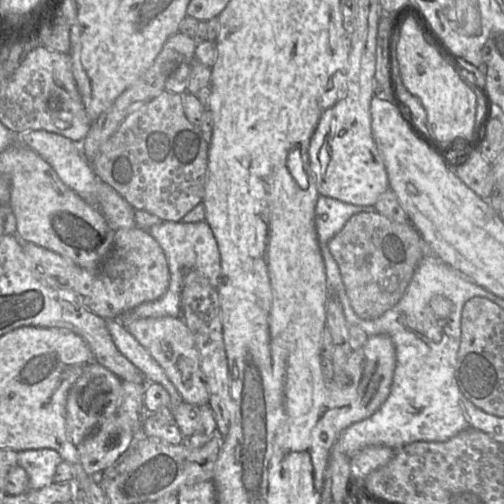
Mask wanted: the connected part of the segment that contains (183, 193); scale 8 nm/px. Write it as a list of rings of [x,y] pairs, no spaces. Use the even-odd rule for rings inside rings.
[[[165,89],[159,96],[133,108],[90,164],[99,179],[112,186],[135,210],[145,210],[162,221],[178,222],[203,201],[208,152],[209,143],[200,126],[186,117],[182,96]]]

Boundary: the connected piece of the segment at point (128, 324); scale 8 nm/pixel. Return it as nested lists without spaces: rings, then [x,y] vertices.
[[[127,311],[117,319],[161,366],[183,401],[197,406],[209,403],[209,389],[200,366],[199,352],[190,329],[181,317],[139,318],[133,311]]]

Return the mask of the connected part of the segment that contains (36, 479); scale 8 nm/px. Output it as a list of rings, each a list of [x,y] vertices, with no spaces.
[[[42,448],[17,452],[17,465],[28,475],[28,489],[37,490],[53,483],[58,464],[63,461],[56,450]]]

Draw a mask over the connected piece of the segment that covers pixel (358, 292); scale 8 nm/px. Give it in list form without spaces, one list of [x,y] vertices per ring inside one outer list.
[[[377,211],[353,214],[341,231],[329,240],[328,247],[339,267],[355,314],[365,320],[375,319],[397,304],[404,295],[418,263],[424,257],[422,237],[410,221],[399,223]]]

